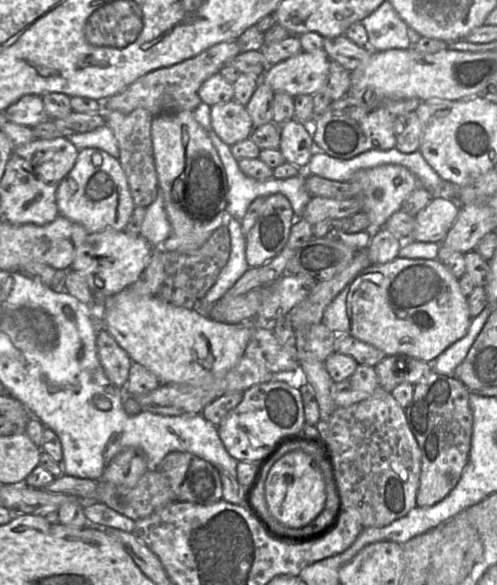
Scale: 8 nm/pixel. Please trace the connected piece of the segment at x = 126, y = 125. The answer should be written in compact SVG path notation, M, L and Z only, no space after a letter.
M137 108L130 113L104 111L105 124L108 125L118 142L119 162L127 177L135 206L147 207L158 193L158 179L155 170L151 122L153 115L144 108Z

